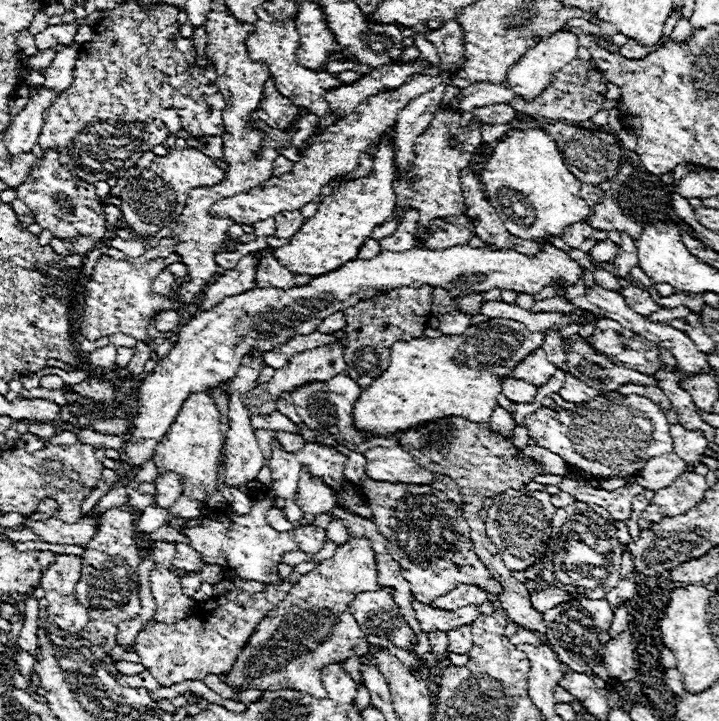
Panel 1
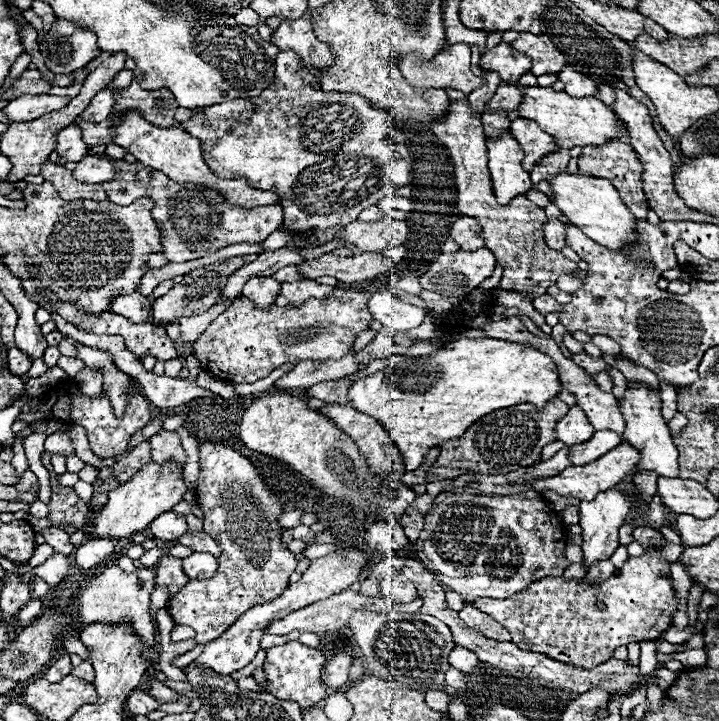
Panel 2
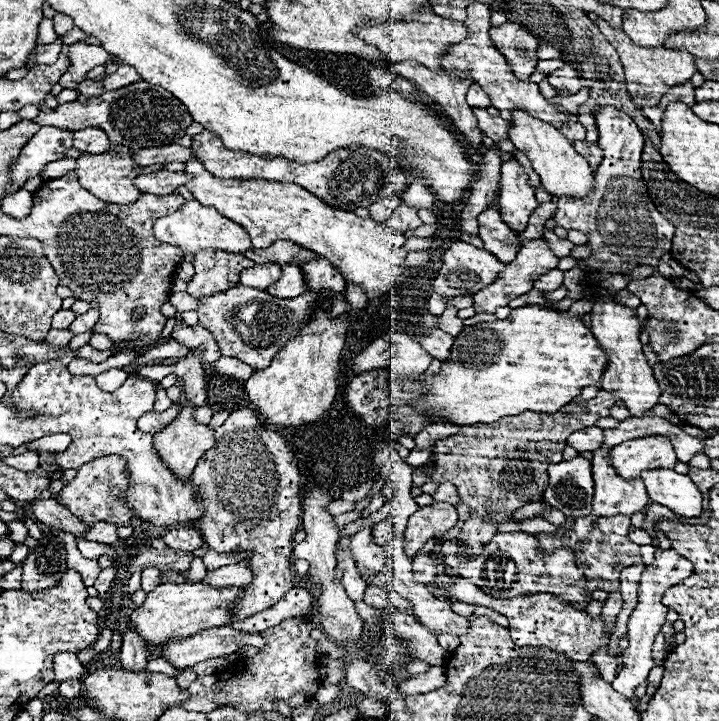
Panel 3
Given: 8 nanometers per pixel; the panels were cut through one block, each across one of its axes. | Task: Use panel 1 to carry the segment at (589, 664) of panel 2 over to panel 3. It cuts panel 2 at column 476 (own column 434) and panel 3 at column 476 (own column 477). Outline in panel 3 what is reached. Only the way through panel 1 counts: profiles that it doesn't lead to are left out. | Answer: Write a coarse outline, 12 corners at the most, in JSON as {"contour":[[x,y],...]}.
{"contour":[[450,576],[458,602],[504,614],[516,646],[586,662],[608,640],[592,618],[550,592],[496,600]]}

